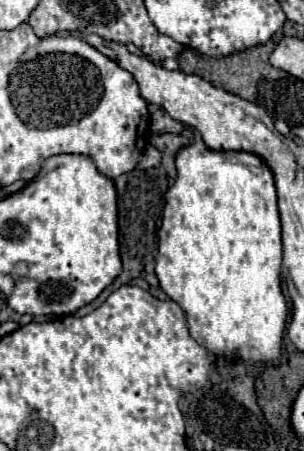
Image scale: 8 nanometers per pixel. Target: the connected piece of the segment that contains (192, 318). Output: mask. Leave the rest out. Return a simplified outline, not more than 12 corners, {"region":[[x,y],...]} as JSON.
{"region":[[178,150],[160,288],[190,336],[278,358],[288,308],[272,170]]}

